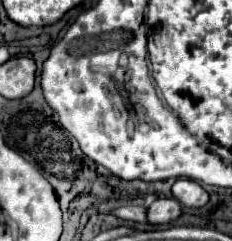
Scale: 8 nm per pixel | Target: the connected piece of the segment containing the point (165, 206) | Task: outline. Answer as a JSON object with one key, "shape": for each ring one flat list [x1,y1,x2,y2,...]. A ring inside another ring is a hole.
{"shape":[[156,199,148,207,148,221,154,225,162,225,178,219,180,213,182,213,182,205,176,199]]}

